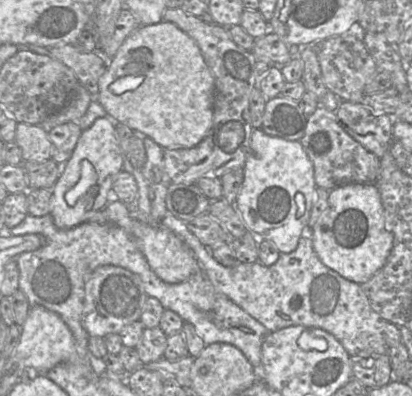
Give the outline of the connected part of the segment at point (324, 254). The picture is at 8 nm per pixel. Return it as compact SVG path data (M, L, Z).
M348 183L329 191L328 206L312 228L313 248L320 261L342 277L363 284L387 261L394 236L387 230L384 207L375 183Z

